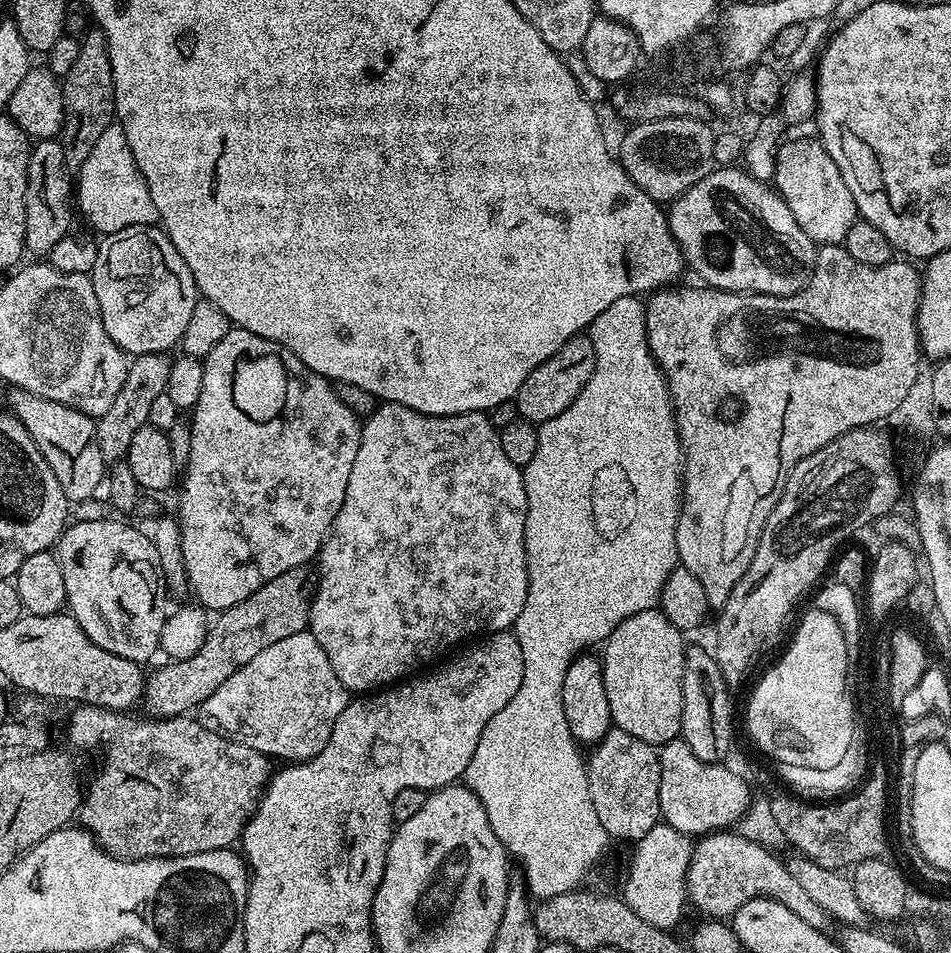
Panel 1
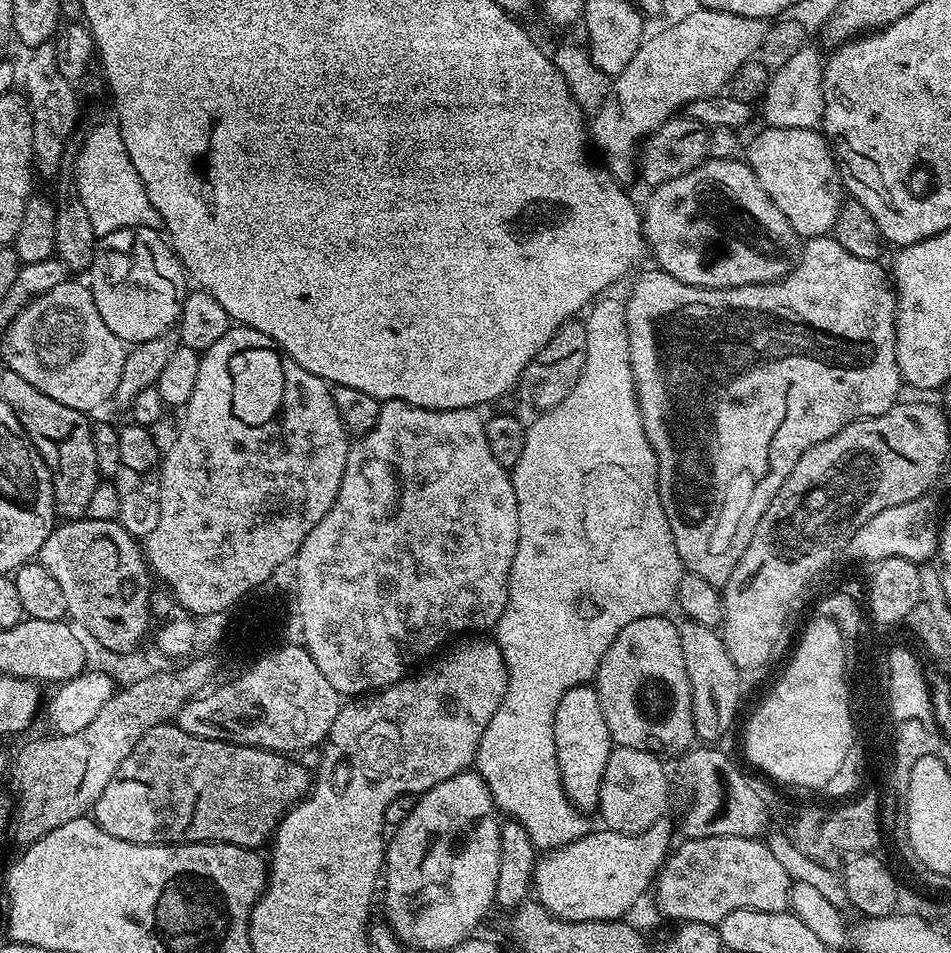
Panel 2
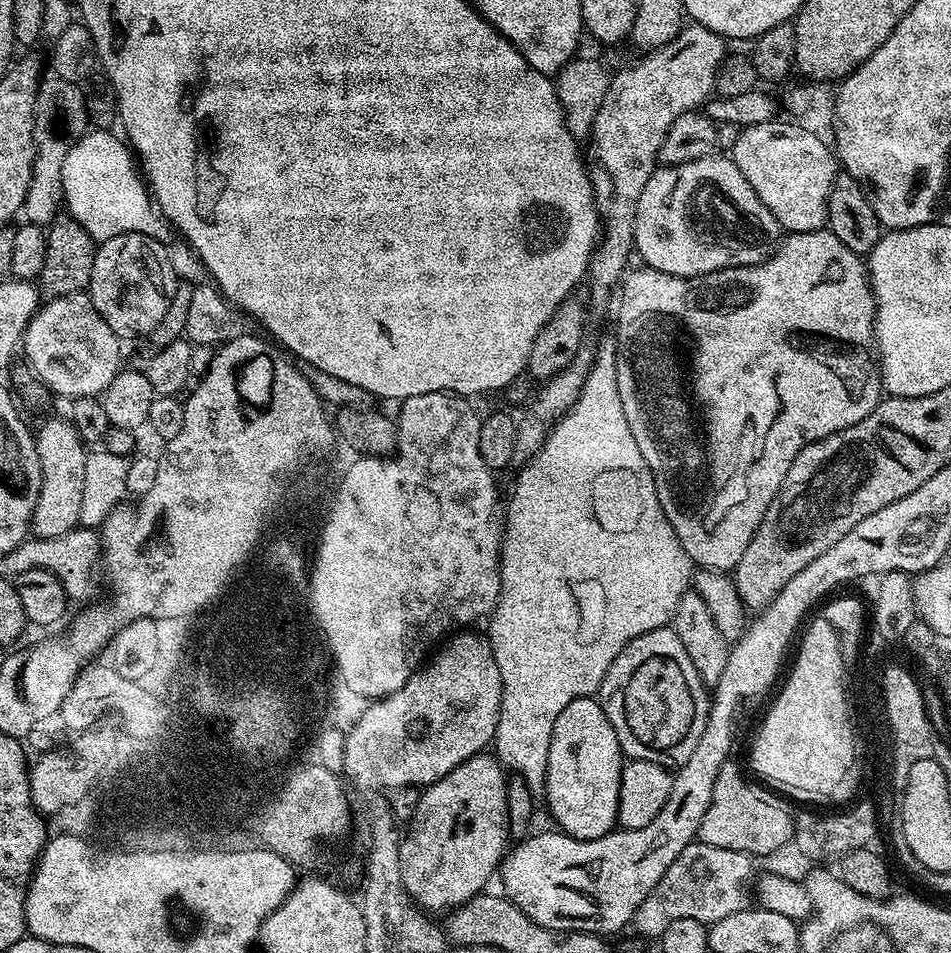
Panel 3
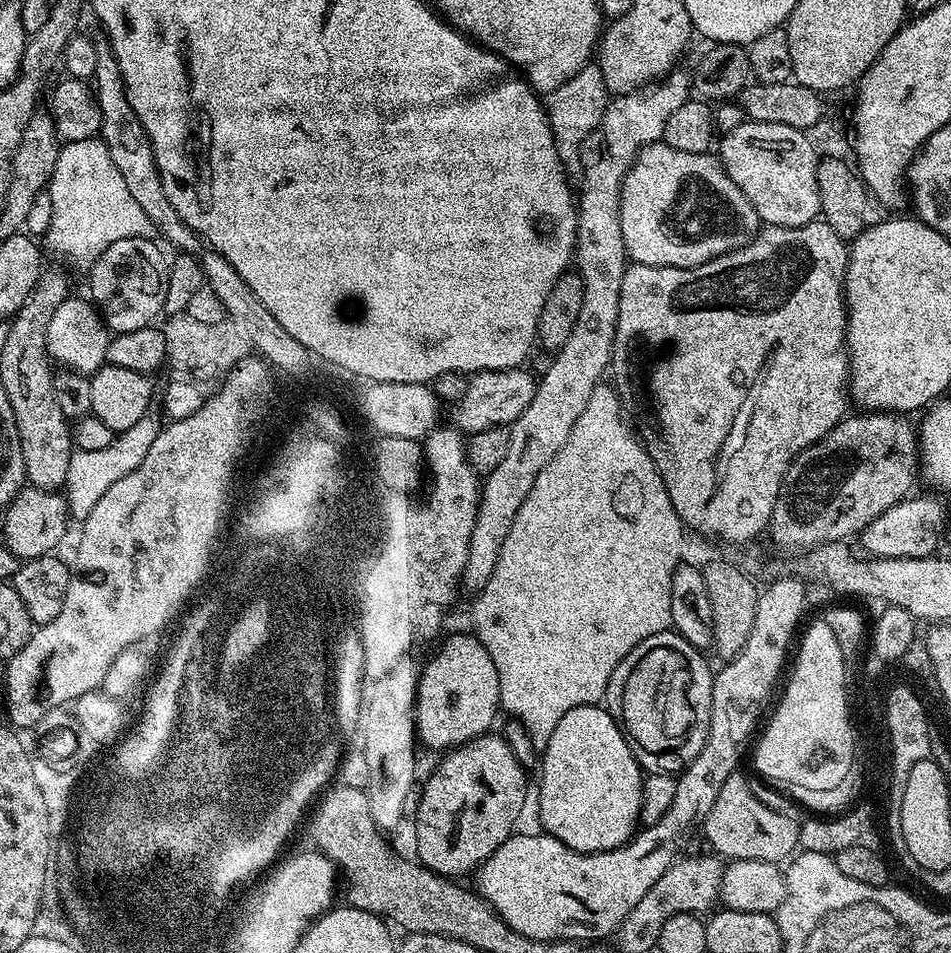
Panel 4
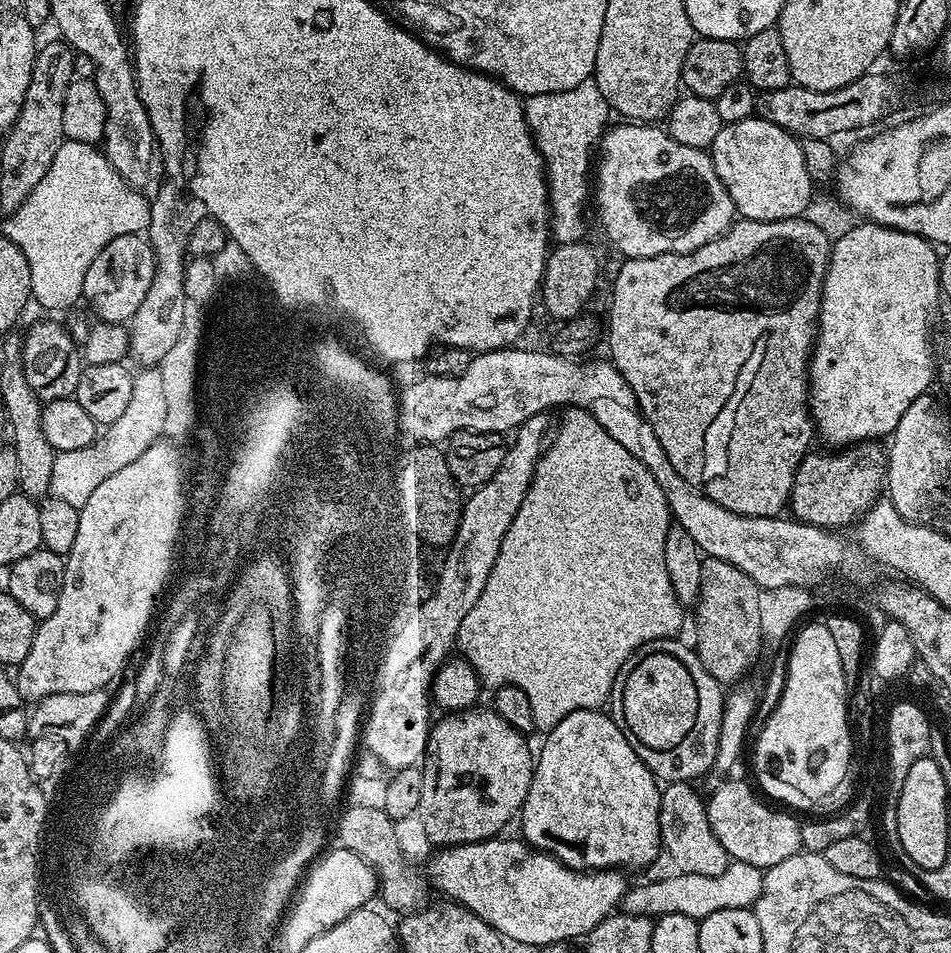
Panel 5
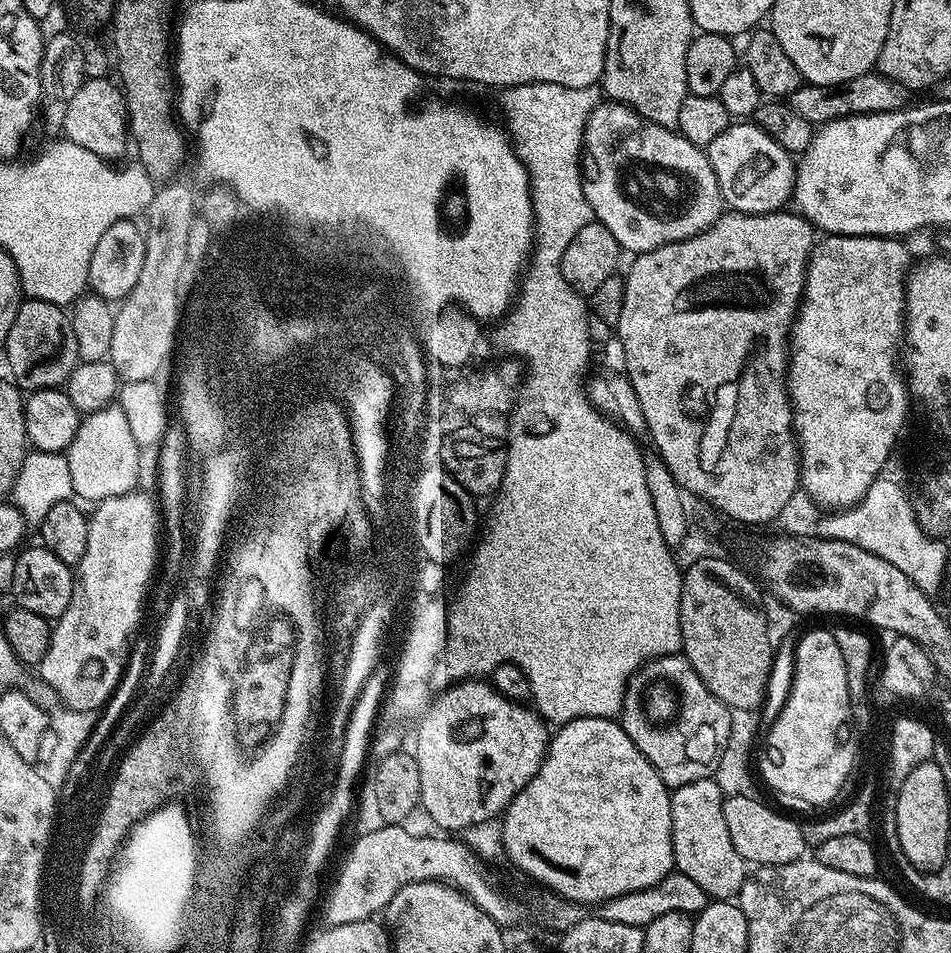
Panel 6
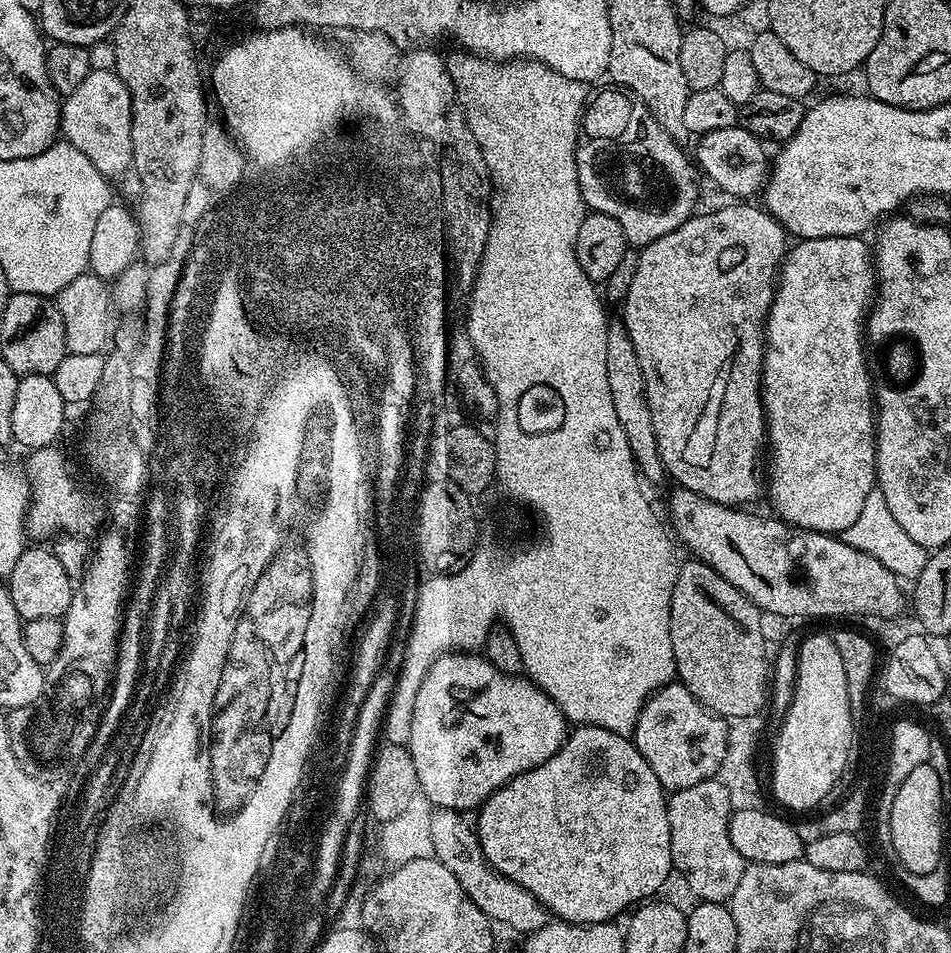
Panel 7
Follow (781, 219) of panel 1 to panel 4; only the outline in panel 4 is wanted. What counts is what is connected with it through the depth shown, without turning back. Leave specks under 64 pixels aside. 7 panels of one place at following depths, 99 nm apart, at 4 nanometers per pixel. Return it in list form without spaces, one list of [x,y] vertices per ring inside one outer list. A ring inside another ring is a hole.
[[[663,142],[648,144],[637,154],[622,182],[620,217],[627,259],[634,264],[663,268],[693,268],[725,256],[727,252],[745,248],[762,227],[760,215],[754,210],[750,198],[746,198],[746,194],[742,194],[742,190],[730,182],[715,155],[708,152],[690,154],[686,150],[674,150],[674,146]]]

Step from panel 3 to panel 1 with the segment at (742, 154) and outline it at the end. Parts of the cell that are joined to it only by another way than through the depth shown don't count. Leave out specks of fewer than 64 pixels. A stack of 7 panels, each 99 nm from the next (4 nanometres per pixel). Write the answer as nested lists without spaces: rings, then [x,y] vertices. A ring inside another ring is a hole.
[[[819,139],[781,143],[776,153],[774,187],[786,206],[790,206],[794,222],[798,222],[798,226],[802,226],[802,230],[806,230],[806,234],[818,246],[843,245],[847,232],[858,221],[854,194],[850,194],[850,186],[846,186],[844,175]]]

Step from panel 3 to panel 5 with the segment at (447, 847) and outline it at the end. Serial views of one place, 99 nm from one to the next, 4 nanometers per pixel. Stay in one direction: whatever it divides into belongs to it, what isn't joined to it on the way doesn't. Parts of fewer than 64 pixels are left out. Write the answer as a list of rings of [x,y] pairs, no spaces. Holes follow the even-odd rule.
[[[473,706],[467,710],[461,710],[451,714],[444,714],[440,721],[431,725],[428,734],[428,751],[422,761],[422,798],[420,799],[420,807],[418,809],[418,821],[424,827],[424,832],[428,835],[428,840],[432,846],[451,846],[453,844],[473,844],[479,840],[491,840],[499,837],[500,832],[508,823],[517,819],[521,806],[524,804],[526,794],[530,790],[530,782],[532,781],[532,770],[534,767],[534,752],[528,749],[525,733],[514,730],[514,726],[510,726],[510,722],[506,722],[494,710],[488,712],[481,706]]]

